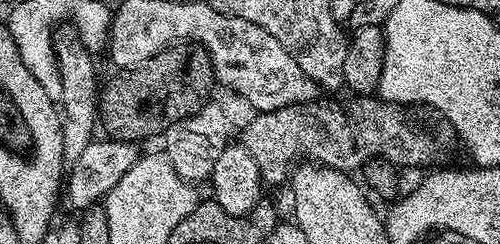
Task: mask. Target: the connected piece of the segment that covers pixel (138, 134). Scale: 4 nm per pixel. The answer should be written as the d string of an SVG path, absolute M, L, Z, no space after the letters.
M180 42L174 46L166 46L161 52L157 52L145 64L123 68L111 83L102 87L99 94L99 117L101 126L108 130L112 139L120 142L138 143L139 138L151 138L154 134L162 135L177 120L185 120L201 108L208 105L211 89L216 89L217 79L215 69L211 63L209 52L204 46L195 42Z

